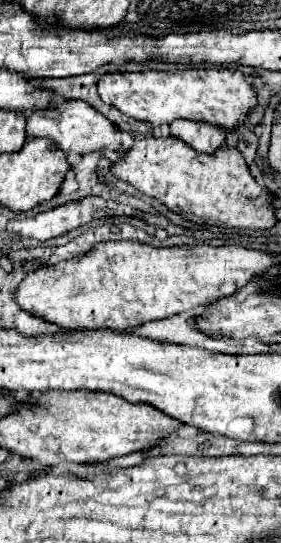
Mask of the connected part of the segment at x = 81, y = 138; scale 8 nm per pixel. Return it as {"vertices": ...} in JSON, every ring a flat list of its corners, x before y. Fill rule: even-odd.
{"vertices":[[63,100,53,108,33,110,31,116,27,116,27,138,47,138,53,140,53,144,59,150,77,152,77,154,97,152,101,148,109,150,121,148,121,136,117,126,111,124,105,116,101,116,83,100]]}

